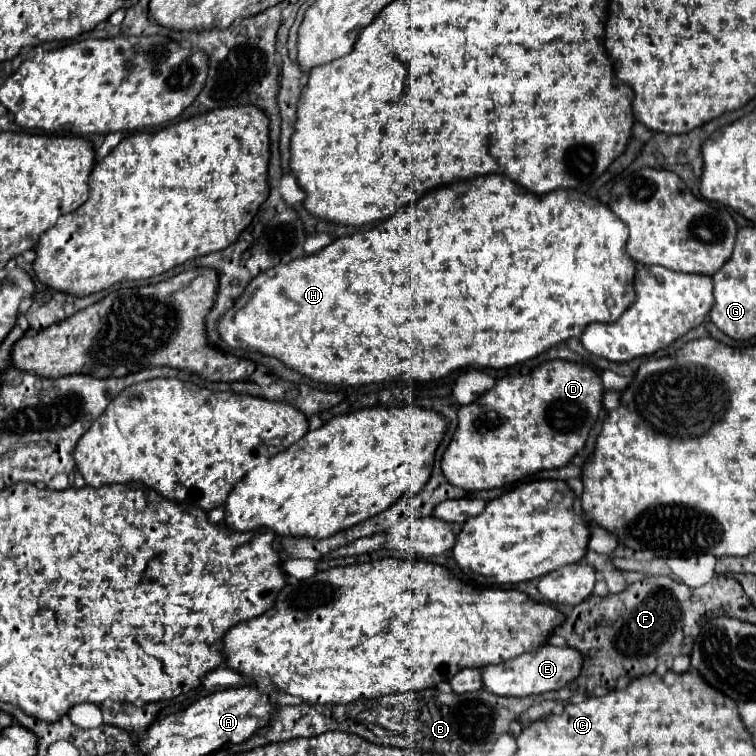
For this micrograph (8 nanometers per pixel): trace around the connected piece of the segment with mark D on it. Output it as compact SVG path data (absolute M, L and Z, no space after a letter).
M567 360L545 362L533 368L527 376L499 378L495 386L487 390L479 400L459 408L457 430L441 458L441 470L453 486L467 492L477 492L501 488L543 470L561 468L569 464L569 460L579 450L583 450L591 426L599 418L601 396L603 384L599 380L599 374L587 366L579 366Z

